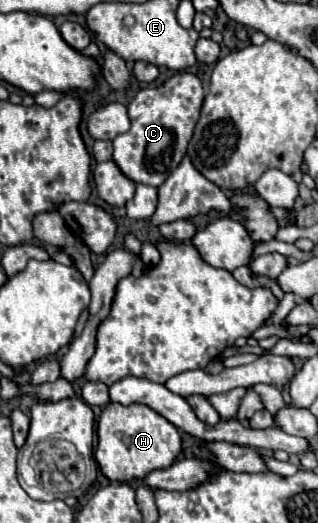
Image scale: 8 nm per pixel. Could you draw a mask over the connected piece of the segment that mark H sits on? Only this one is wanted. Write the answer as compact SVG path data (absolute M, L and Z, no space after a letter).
M120 403L106 405L106 409L100 415L96 433L98 433L98 447L94 451L96 463L100 465L102 475L116 483L144 479L150 471L170 467L180 455L178 429L168 419L140 403L128 407Z

